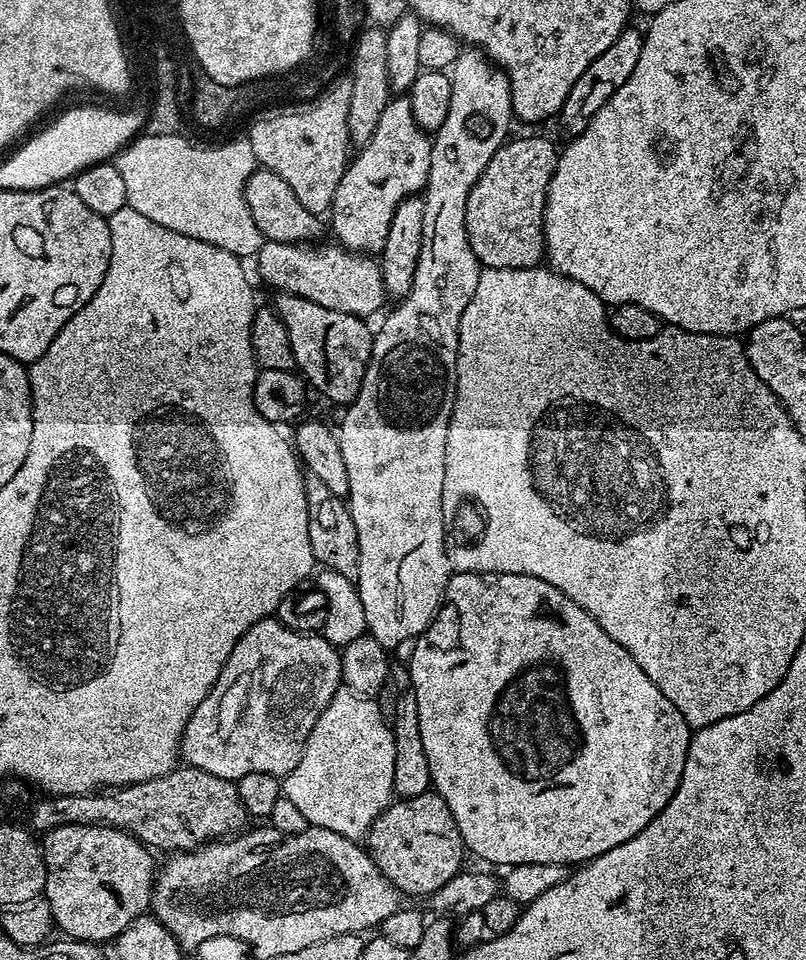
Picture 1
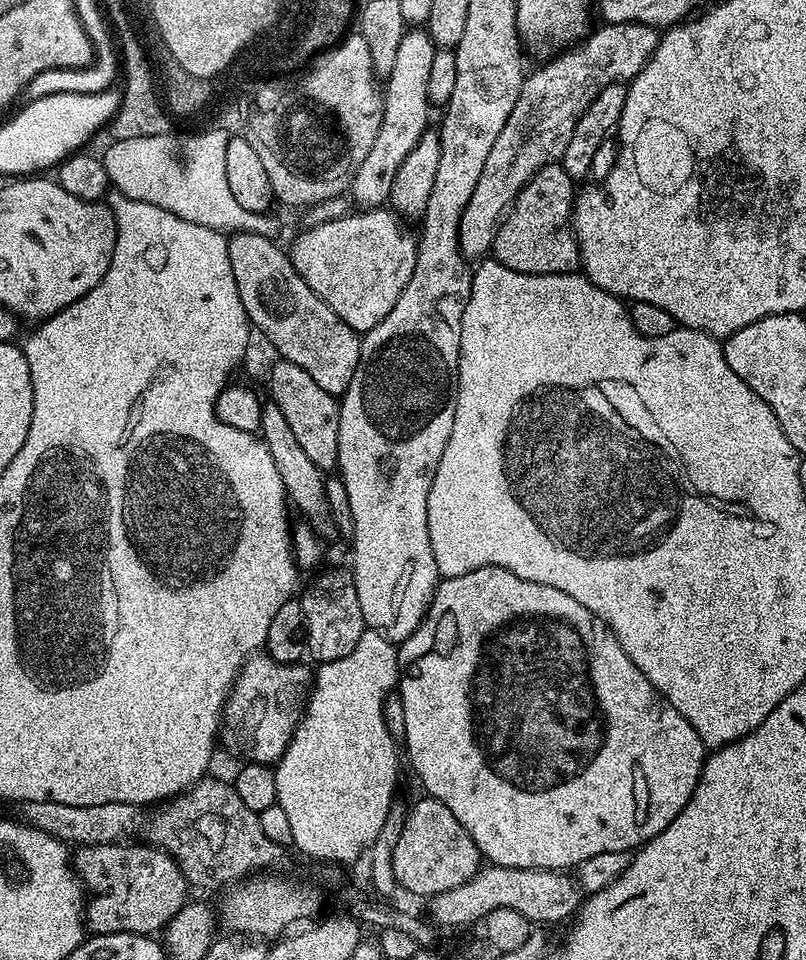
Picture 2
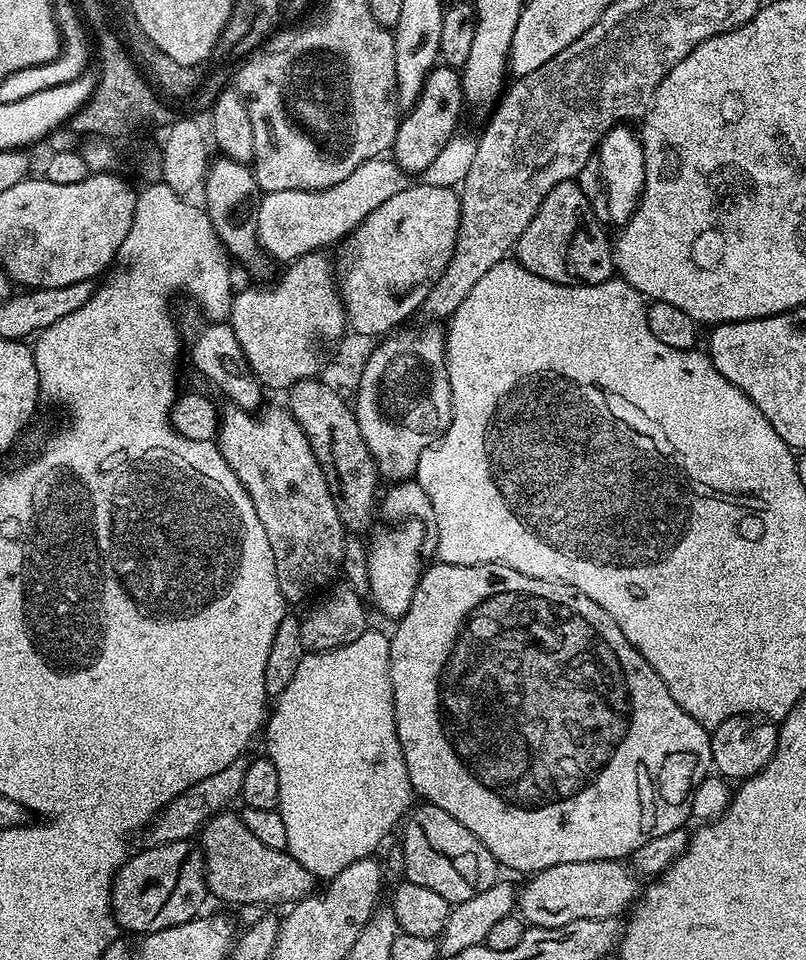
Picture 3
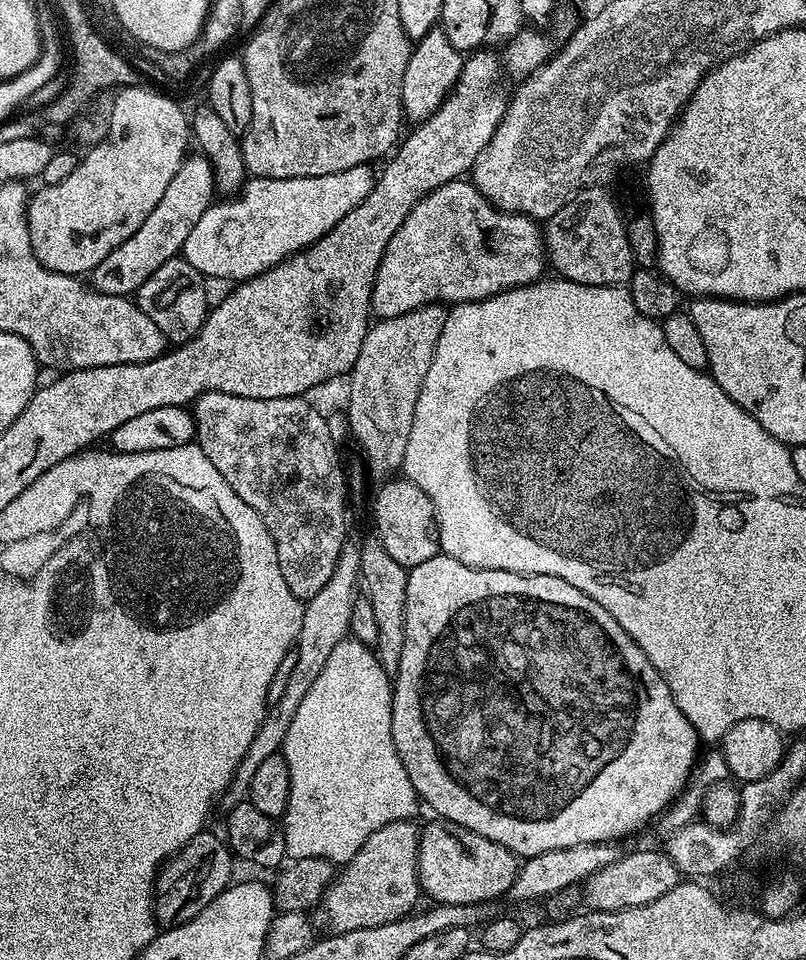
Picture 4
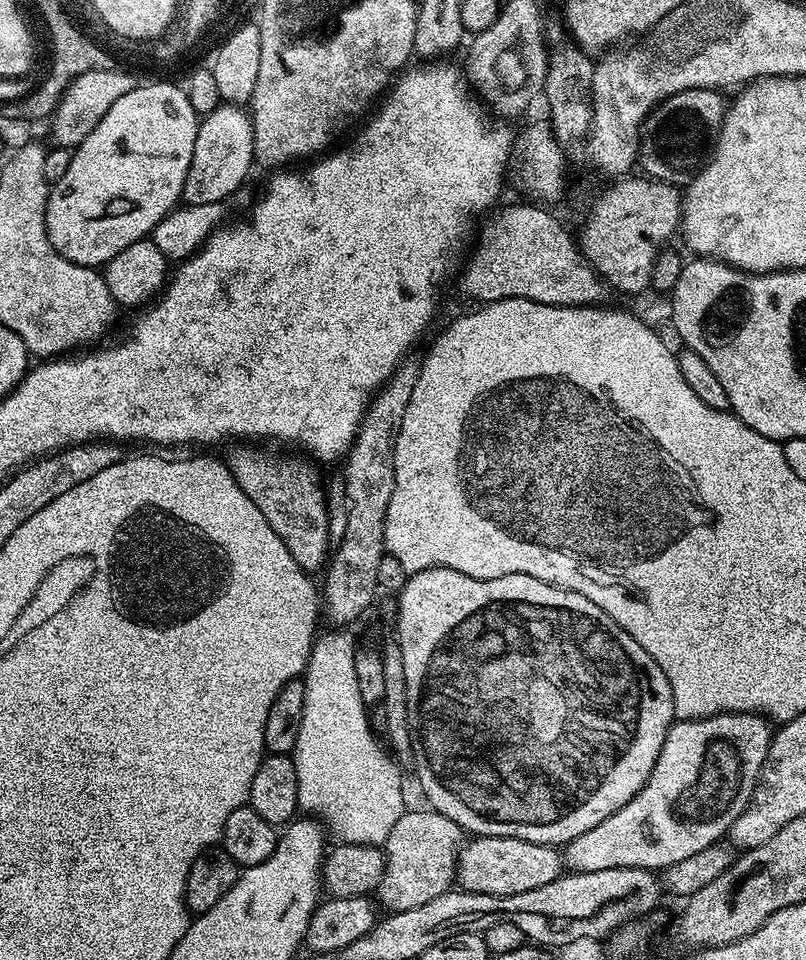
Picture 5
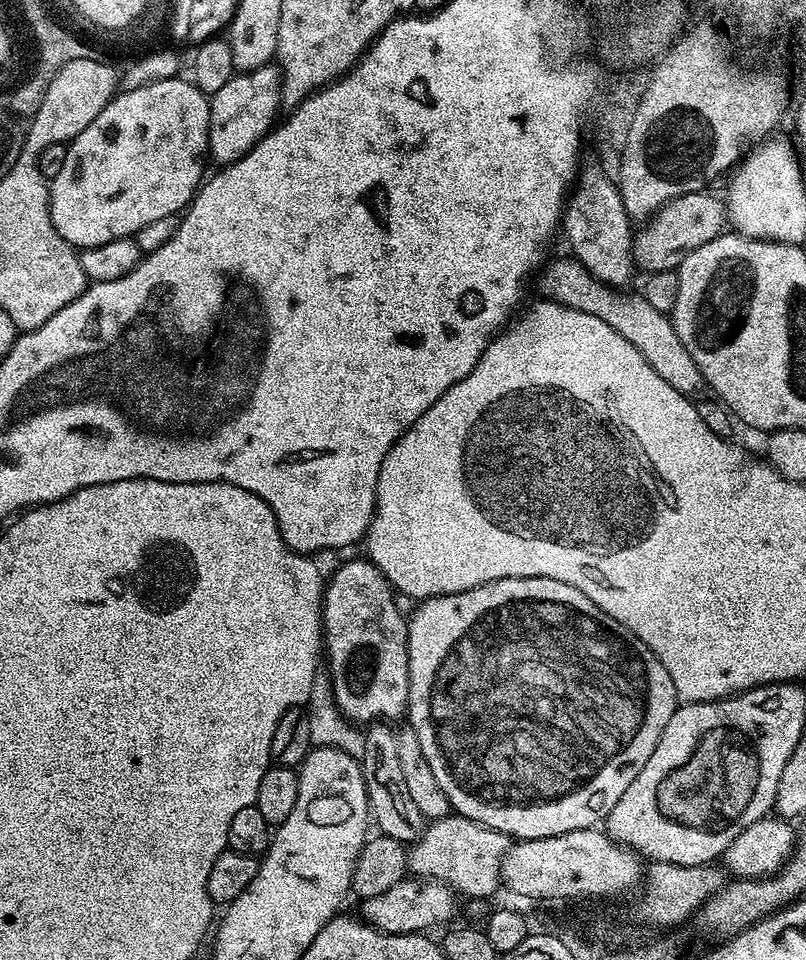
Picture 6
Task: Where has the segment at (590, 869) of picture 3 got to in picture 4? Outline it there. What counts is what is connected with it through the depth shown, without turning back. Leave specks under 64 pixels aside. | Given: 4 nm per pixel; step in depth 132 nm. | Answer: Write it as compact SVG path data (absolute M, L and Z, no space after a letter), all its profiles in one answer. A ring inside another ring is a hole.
M640 848L637 852L617 855L610 866L598 870L584 881L583 891L588 891L587 907L594 912L613 912L634 906L646 906L654 898L662 898L669 890L674 890L681 882L681 874L668 857L667 851L655 852L652 848Z

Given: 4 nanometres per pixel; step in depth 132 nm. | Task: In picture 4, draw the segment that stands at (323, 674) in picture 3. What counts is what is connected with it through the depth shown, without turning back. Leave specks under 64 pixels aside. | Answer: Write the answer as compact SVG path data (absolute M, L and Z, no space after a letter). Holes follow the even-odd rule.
M345 638L332 650L323 670L320 671L318 678L300 702L294 718L291 719L290 729L286 732L286 738L280 751L281 755L286 758L290 773L290 802L282 817L282 827L286 838L286 850L292 860L322 858L332 861L333 865L343 866L350 858L354 858L354 854L358 854L358 850L362 850L362 842L366 842L366 838L370 838L370 834L374 834L374 830L382 830L382 826L386 826L390 822L412 820L415 817L414 814L418 806L420 807L420 799L402 760L398 756L397 747L394 745L392 690L391 677L385 674L385 670L381 666L380 660L375 656L373 649L357 640Z

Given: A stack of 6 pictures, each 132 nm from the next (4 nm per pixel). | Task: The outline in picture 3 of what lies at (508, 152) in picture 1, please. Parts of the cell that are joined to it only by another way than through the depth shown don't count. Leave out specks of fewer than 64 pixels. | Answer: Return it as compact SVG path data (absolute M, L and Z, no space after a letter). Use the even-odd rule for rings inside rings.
M576 180L558 182L542 198L542 204L530 218L530 226L522 230L514 249L515 259L530 274L559 284L601 284L613 279L613 241L605 225L595 216L586 195L582 194Z

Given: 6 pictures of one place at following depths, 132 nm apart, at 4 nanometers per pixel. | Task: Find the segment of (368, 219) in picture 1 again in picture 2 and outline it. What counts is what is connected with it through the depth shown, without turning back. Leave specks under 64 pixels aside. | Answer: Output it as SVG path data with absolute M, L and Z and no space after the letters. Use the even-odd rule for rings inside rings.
M416 26L405 31L402 42L398 45L394 66L382 84L384 105L378 138L374 138L374 147L370 149L370 154L366 154L362 166L358 166L350 185L350 200L353 205L364 210L381 207L387 201L390 186L394 186L394 174L398 174L398 166L402 166L406 154L410 154L410 150L418 146L418 138L422 138L422 134L429 131L430 105L426 94L426 81L437 50L423 27Z

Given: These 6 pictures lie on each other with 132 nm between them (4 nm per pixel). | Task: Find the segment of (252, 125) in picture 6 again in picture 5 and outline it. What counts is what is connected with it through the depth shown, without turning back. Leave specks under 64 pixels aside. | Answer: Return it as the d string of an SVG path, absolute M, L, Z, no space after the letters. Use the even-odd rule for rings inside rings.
M221 103L196 125L194 158L190 158L183 199L189 204L220 204L243 186L251 168L254 168L252 117L243 107Z

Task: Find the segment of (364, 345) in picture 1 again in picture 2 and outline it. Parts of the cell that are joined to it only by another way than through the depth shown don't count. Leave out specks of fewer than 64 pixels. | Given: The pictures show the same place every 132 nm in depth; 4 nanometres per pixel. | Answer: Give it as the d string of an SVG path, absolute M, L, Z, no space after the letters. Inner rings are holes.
M238 232L228 236L230 267L234 269L238 298L242 298L248 323L253 329L260 328L283 359L302 366L322 390L343 397L358 366L361 333L346 326L322 298L313 294L298 270L294 270L291 255L278 245L276 240L262 234Z

